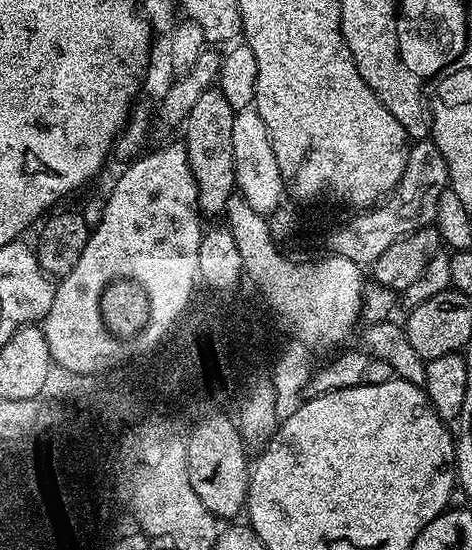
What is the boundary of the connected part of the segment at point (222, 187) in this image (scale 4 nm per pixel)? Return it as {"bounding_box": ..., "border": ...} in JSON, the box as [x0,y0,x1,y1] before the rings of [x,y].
{"bounding_box":[183,88,235,215],"border":[[[220,88],[205,90],[183,114],[183,145],[197,185],[197,209],[202,215],[221,214],[229,206],[229,197],[235,194],[235,152],[231,148],[231,124],[234,110],[227,104]]]}

